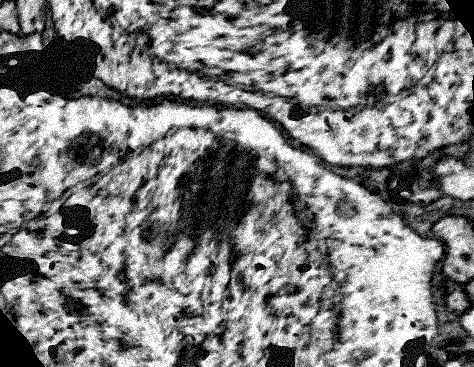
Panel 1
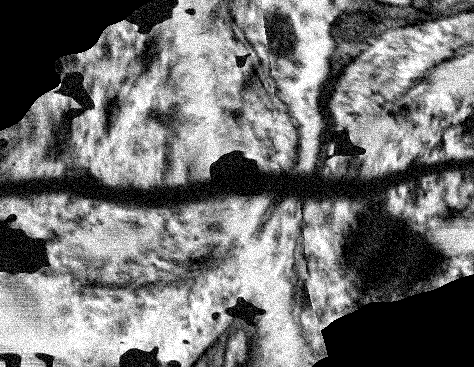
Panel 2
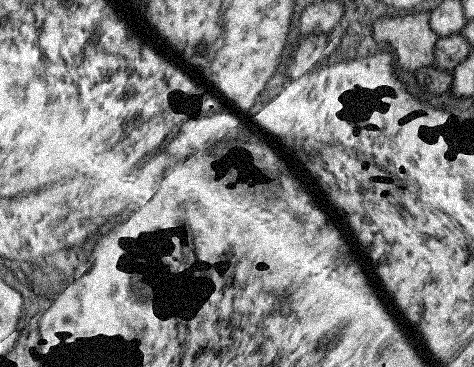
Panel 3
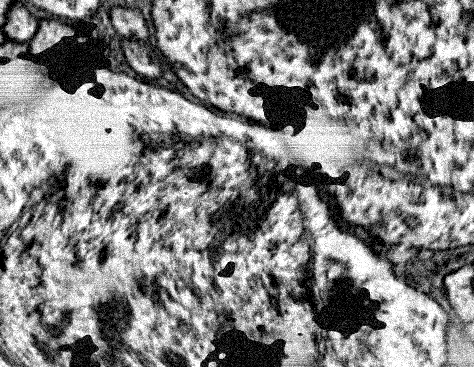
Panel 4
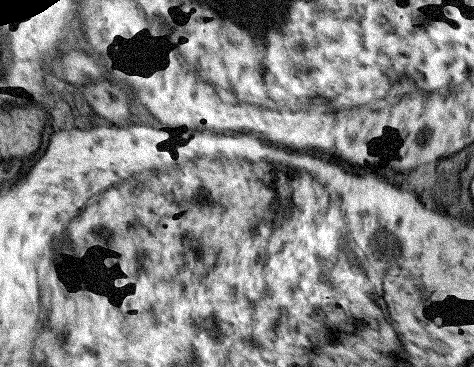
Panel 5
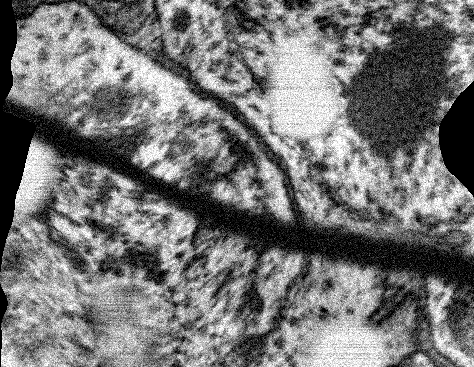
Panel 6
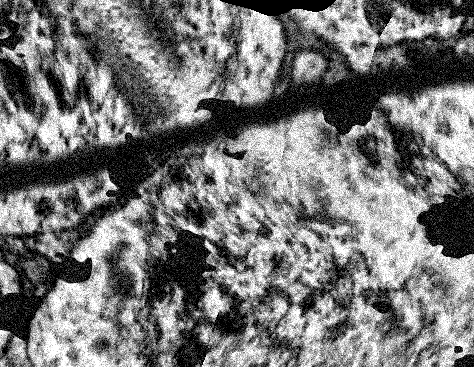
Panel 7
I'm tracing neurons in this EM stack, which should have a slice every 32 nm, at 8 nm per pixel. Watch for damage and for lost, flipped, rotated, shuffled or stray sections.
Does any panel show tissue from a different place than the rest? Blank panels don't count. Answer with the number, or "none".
none

